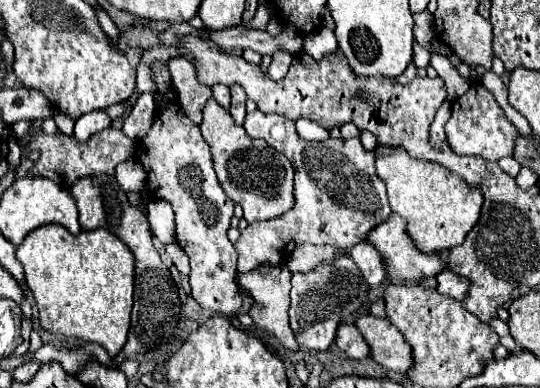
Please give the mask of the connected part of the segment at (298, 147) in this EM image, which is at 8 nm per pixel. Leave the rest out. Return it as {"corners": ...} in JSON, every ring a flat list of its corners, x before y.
{"corners":[[258,109,246,113,244,129,252,139,264,139,276,151,282,151,290,159,296,177,294,207,276,219,250,223,234,243,240,273,252,271,264,263,282,265,302,243,350,249,392,213,386,199,386,185,378,179,374,169,374,153,366,151,358,137,346,141,306,141,298,135,294,121,282,115,266,115]]}

